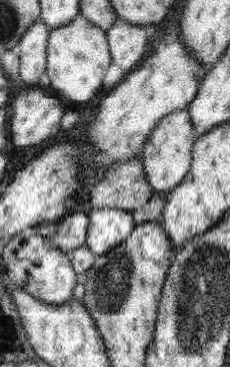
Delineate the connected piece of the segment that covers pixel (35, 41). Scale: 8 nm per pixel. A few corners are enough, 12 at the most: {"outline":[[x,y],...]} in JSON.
{"outline":[[39,20],[18,44],[19,77],[37,86],[50,29]]}

